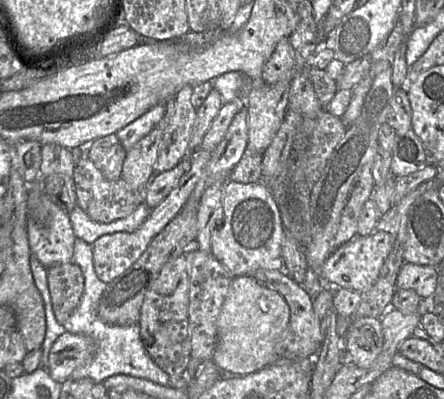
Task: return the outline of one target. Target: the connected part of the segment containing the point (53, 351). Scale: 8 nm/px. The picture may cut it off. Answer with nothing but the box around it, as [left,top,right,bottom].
[46,331,94,383]

